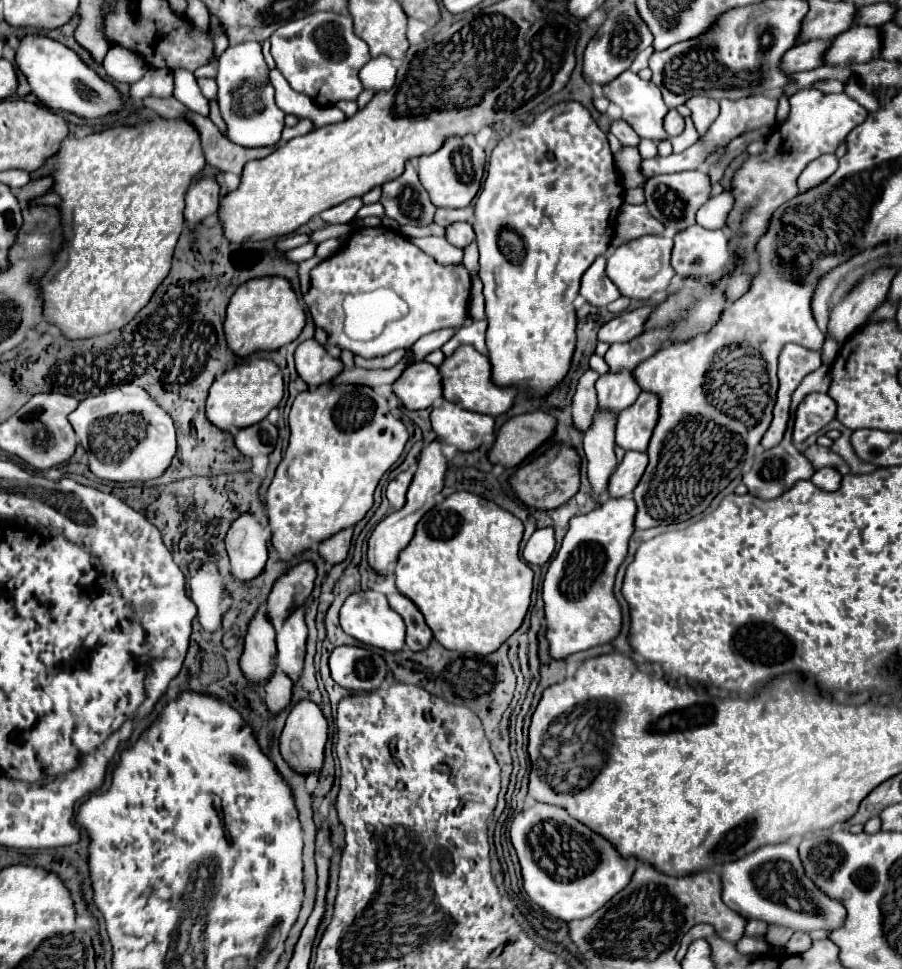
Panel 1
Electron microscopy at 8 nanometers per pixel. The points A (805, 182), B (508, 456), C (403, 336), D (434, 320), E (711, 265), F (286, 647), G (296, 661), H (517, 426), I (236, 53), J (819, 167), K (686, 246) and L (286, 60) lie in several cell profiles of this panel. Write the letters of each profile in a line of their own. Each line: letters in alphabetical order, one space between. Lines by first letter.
A J
B H
C D
E K
F G
I
L

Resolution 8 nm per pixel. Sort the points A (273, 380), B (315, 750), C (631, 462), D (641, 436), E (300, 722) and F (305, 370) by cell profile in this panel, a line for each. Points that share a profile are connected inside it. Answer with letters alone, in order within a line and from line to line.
A
B E
C
D
F

